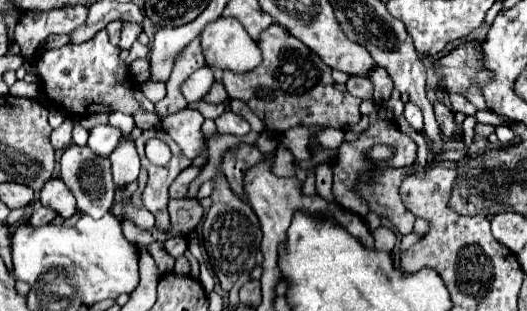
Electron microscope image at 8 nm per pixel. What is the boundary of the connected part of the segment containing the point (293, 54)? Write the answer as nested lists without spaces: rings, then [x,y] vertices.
[[[273,23],[257,41],[263,61],[249,73],[223,71],[223,85],[229,99],[241,99],[265,123],[267,131],[283,133],[295,125],[323,125],[341,129],[345,123],[359,123],[361,99],[353,97],[345,85],[335,83],[331,69],[305,43],[297,41],[281,25]]]

